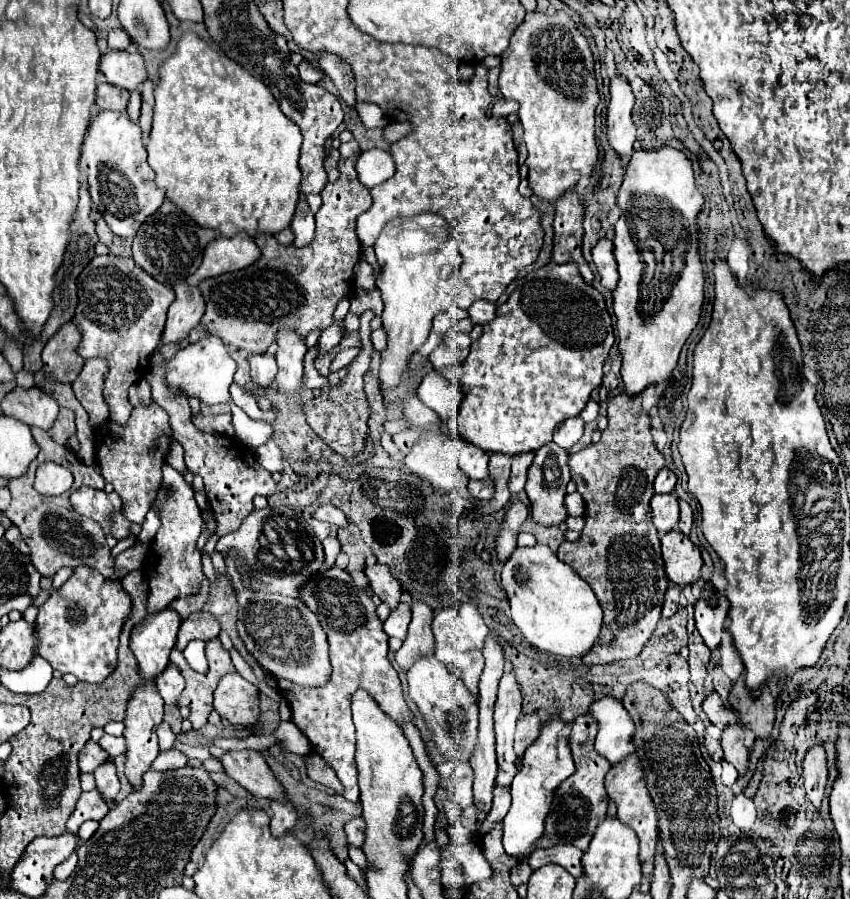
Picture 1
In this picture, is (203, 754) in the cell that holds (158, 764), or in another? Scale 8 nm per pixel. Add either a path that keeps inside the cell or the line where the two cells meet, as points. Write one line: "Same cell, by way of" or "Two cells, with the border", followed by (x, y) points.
Two cells, with the border (174, 746), (175, 749), (181, 751), (181, 753), (183, 753), (190, 759)

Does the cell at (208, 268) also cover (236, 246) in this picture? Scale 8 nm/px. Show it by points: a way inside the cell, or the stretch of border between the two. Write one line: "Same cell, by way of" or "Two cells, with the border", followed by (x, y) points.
Same cell, by way of (219, 253)

